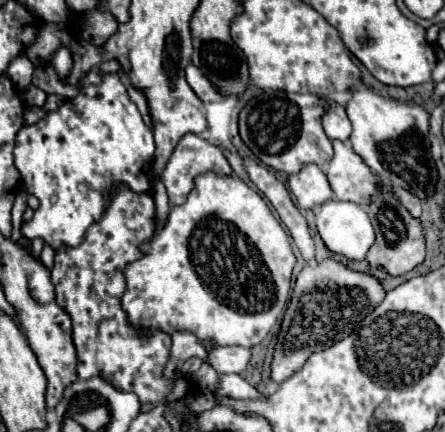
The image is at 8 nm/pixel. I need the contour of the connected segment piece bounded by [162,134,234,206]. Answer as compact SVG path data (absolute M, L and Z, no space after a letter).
M184 134L182 140L176 144L170 160L166 162L166 168L162 172L162 182L166 186L166 192L170 196L170 204L172 206L180 206L184 204L184 200L188 198L188 192L192 192L194 188L194 180L196 176L204 174L204 172L216 172L220 176L232 176L232 166L228 164L222 148L210 144L208 140L196 136L196 134Z

